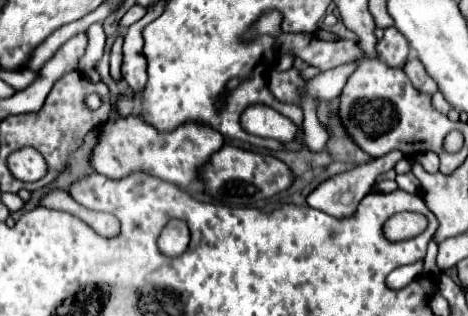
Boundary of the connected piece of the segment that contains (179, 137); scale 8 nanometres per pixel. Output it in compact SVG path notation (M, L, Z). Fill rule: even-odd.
M127 116L117 122L107 122L99 136L99 144L93 150L91 164L99 174L113 180L125 178L131 172L145 172L161 180L173 182L181 188L191 186L199 178L199 168L223 146L223 136L209 128L209 124L185 122L173 132L159 132L143 120L143 116Z

